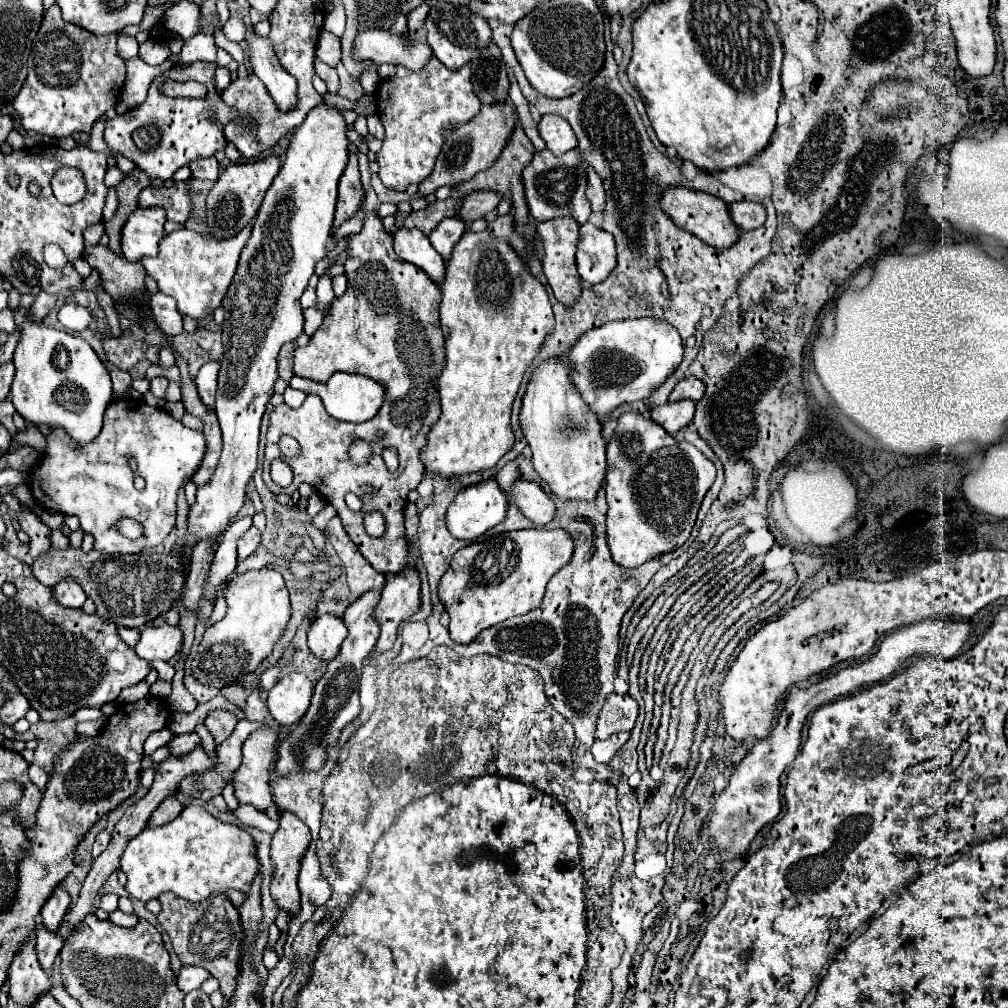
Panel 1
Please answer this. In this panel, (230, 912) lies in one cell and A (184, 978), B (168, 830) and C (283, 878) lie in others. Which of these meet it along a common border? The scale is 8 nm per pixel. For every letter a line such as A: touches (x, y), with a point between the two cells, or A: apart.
A: touches (197, 966)
B: touches (188, 899)
C: apart

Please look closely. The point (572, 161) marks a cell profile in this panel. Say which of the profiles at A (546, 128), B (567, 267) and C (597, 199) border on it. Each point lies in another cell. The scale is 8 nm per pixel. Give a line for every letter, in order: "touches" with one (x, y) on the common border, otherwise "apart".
A: touches (558, 155)
B: touches (561, 217)
C: touches (585, 189)

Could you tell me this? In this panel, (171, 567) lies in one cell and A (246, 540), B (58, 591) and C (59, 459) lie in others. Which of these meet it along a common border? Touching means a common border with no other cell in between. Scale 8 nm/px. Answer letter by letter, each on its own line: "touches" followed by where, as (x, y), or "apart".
A: apart
B: touches (76, 581)
C: touches (121, 553)

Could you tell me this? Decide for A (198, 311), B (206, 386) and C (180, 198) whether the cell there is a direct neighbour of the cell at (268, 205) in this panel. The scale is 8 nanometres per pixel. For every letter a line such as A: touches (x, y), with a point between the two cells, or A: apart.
A: touches (237, 264)
B: touches (217, 385)
C: apart

